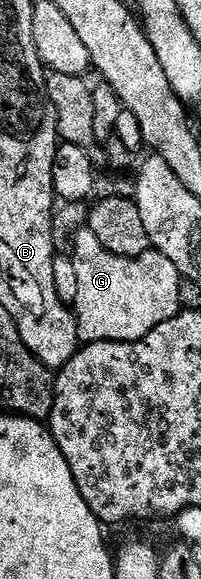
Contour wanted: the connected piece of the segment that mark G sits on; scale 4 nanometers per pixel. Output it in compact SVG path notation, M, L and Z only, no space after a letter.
M88 227L80 229L73 244L71 258L79 275L79 293L75 302L77 319L77 336L82 342L91 341L138 341L147 336L159 323L167 323L167 319L182 312L179 299L181 290L181 272L167 259L167 255L150 251L138 257L120 257L103 247L99 239L95 239L95 231Z

